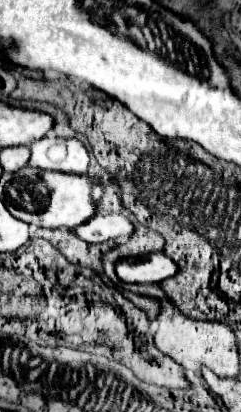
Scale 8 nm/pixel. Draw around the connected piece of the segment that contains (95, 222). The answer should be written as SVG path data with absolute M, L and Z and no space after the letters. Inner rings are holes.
M100 212L90 218L90 222L84 222L82 226L72 228L78 238L86 242L106 242L106 240L116 240L116 242L126 242L128 236L132 234L132 224L128 218L122 214L112 214L112 212Z

